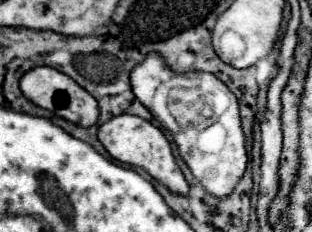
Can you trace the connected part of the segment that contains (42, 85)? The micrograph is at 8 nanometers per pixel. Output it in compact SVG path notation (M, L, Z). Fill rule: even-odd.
M36 66L36 68L28 70L20 78L20 90L34 104L38 104L38 106L42 106L42 108L46 108L46 110L50 110L50 112L54 112L54 114L58 114L58 116L62 116L62 118L66 118L74 124L78 124L78 126L87 128L95 125L98 121L98 101L96 98L56 68Z

